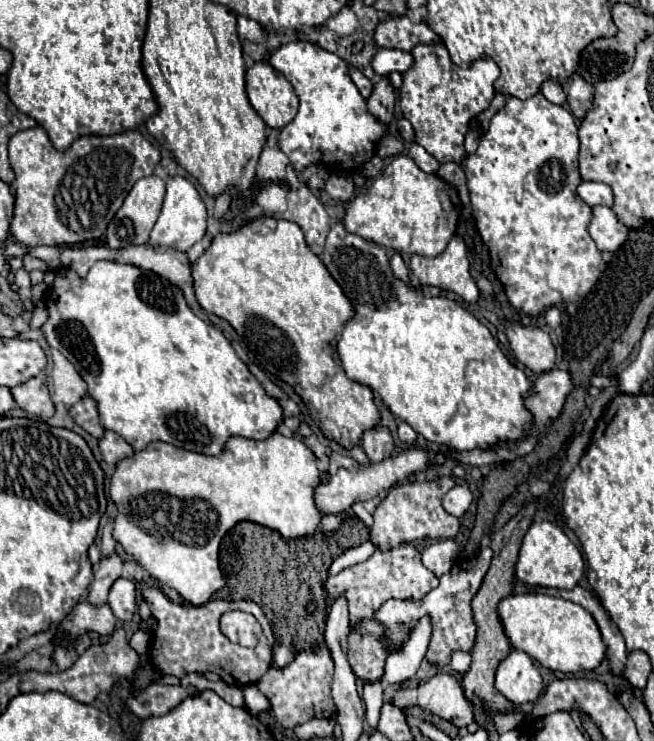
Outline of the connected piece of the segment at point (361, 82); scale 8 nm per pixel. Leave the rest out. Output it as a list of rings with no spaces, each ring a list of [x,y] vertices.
[[[349,66],[349,74],[351,74],[351,80],[355,82],[355,86],[359,88],[359,92],[361,92],[361,96],[363,98],[369,98],[369,94],[371,94],[371,82],[369,82],[369,78],[365,78],[357,68],[353,68],[353,66]]]

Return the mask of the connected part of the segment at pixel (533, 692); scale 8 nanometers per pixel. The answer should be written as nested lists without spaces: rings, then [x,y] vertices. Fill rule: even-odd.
[[[513,650],[497,668],[497,690],[515,704],[535,702],[543,692],[543,678],[523,650]]]

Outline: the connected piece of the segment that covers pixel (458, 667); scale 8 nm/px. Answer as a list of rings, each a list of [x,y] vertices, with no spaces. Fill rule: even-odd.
[[[455,652],[451,658],[451,668],[459,674],[465,674],[471,666],[471,656],[467,652]]]

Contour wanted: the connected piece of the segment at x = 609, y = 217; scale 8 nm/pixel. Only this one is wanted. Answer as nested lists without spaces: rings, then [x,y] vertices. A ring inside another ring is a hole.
[[[593,206],[587,232],[601,252],[615,252],[627,240],[629,228],[617,220],[609,206]]]

